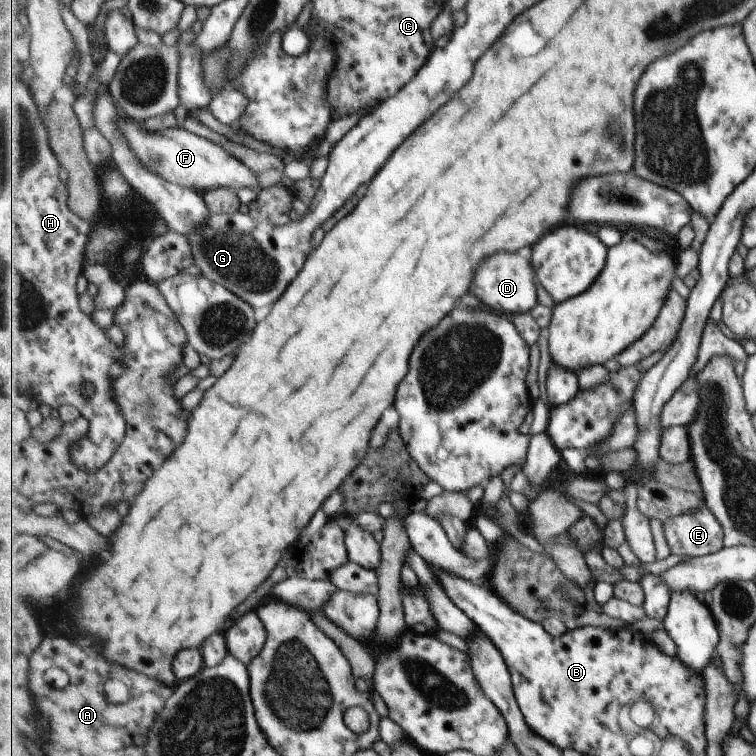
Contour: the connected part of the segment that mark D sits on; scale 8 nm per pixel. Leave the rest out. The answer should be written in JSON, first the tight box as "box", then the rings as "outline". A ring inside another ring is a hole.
{"box":[471,252,538,316],"outline":[[[497,252],[497,254],[485,258],[485,262],[475,272],[471,292],[481,302],[485,302],[485,306],[489,306],[491,310],[495,310],[499,314],[516,316],[529,313],[534,306],[537,306],[537,284],[535,284],[535,279],[538,279],[536,271],[531,268],[531,264],[523,256],[511,254],[511,252]]]}

